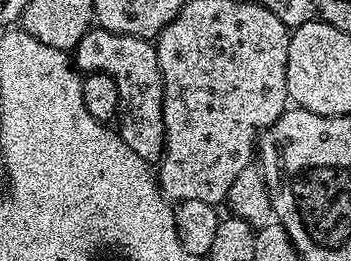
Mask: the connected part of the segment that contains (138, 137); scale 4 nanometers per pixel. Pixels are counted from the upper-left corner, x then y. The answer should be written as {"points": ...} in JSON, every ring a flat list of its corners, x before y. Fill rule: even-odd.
{"points":[[92,28,73,51,73,65,76,71,88,74,108,74,113,76,119,93,119,112,117,115,117,129,119,135,145,160,148,164,155,164,162,159,163,148,167,145,167,129,163,119,163,77,159,67,159,57,155,46,146,38,134,38,128,34,114,34,108,30]]}

